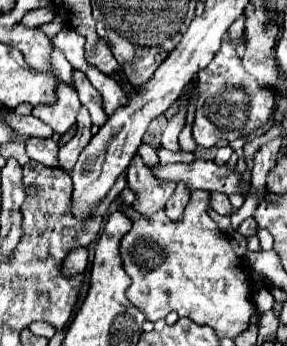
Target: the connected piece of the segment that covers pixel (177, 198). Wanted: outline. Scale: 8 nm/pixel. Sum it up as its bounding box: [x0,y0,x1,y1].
[164,183,190,221]

